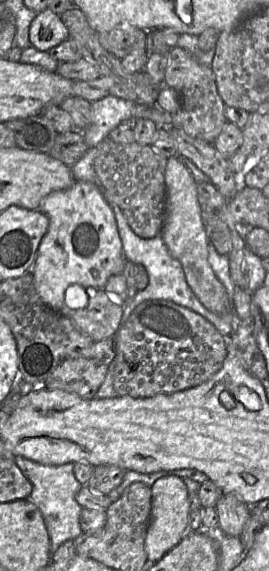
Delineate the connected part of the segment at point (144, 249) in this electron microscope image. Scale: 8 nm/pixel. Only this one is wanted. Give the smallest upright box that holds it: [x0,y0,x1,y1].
[109,203,237,339]

